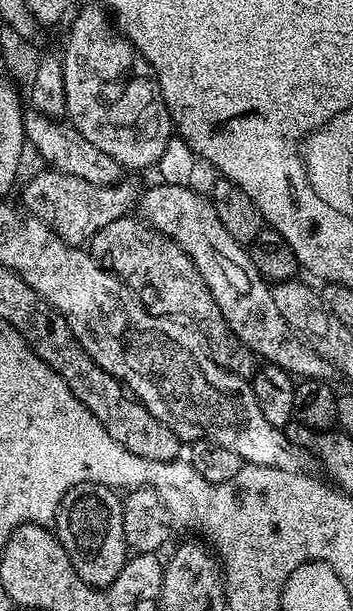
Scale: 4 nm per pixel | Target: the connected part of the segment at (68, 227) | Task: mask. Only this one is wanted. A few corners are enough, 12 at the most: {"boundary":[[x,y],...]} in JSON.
{"boundary":[[53,168],[22,190],[21,205],[67,246],[139,205],[129,180],[88,184]]}

